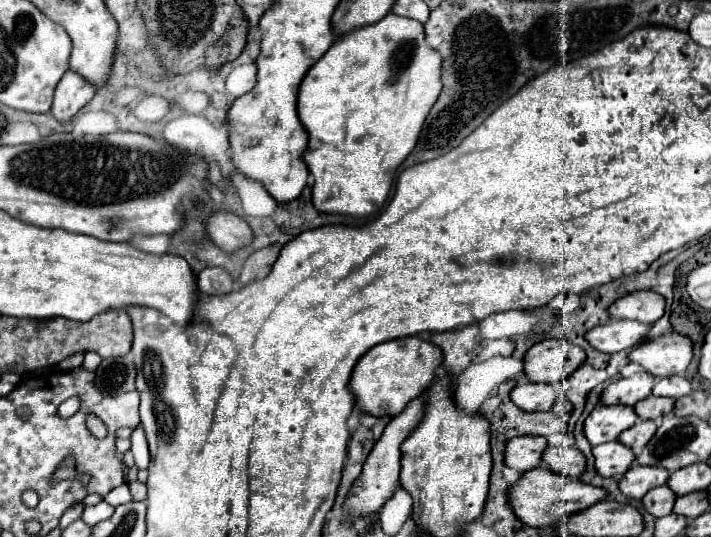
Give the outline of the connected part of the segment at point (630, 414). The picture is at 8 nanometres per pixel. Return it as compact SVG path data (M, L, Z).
M599 404L585 420L585 436L593 446L617 440L619 434L631 428L637 418L639 416L633 406Z

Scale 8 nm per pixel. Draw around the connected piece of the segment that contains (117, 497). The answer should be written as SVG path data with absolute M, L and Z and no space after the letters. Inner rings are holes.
M123 482L121 486L117 486L115 490L111 490L107 496L105 496L105 502L109 502L111 506L121 506L121 504L127 504L131 502L131 494L129 494L129 486Z

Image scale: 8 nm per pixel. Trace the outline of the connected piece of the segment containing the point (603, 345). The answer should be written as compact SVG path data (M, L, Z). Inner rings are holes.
M611 320L603 326L595 326L585 334L587 342L601 352L621 352L639 346L649 334L651 324L633 320Z

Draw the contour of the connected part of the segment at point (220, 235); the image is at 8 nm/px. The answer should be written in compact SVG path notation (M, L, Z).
M215 212L209 220L207 220L207 232L209 238L221 246L227 252L235 252L241 246L247 246L251 242L251 228L247 226L245 220L237 218L235 214L227 214L227 212Z

